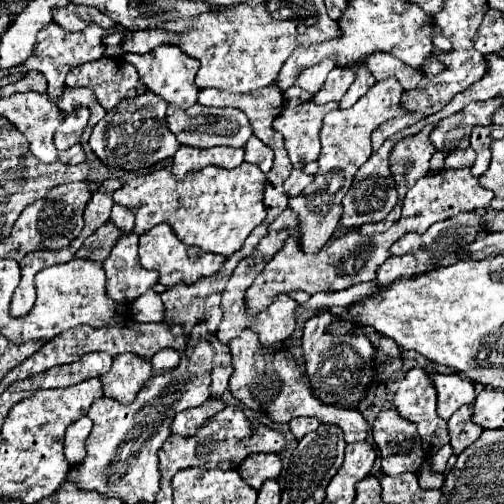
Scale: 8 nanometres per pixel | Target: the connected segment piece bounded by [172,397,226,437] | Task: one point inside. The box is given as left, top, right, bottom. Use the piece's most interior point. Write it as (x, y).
(186, 424)

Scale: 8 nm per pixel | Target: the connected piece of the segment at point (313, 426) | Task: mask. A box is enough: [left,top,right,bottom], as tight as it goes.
[290,417,318,439]

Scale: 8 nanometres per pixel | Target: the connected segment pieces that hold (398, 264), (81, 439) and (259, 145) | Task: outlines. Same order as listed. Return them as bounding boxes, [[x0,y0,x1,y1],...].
[[378,255,416,287],[64,417,92,465],[246,137,274,173]]

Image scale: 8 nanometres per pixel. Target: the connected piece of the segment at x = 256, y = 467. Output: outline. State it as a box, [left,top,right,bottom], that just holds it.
[240,453,282,491]

